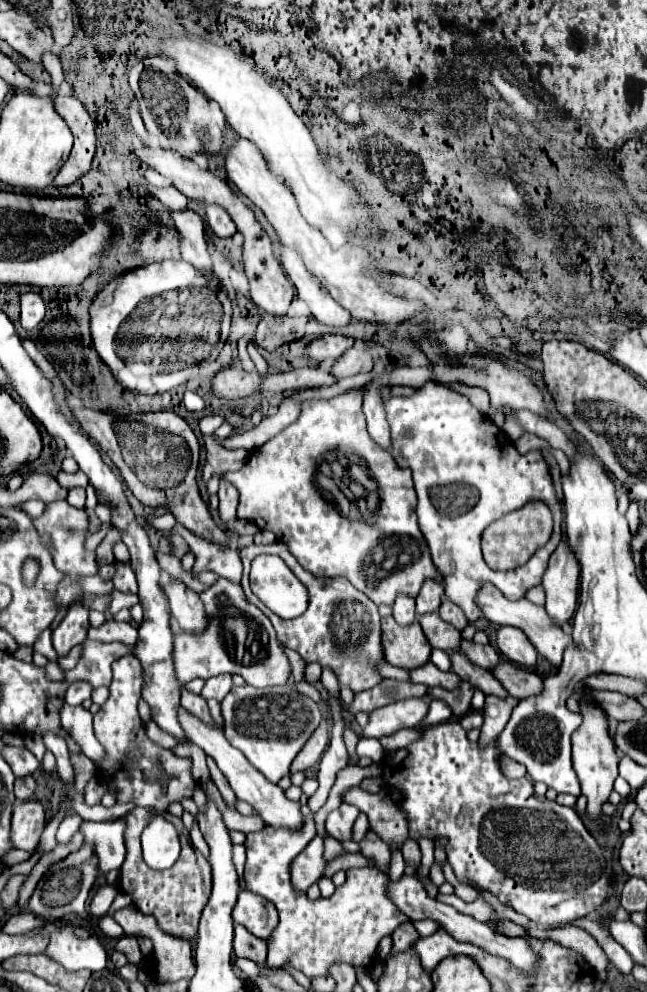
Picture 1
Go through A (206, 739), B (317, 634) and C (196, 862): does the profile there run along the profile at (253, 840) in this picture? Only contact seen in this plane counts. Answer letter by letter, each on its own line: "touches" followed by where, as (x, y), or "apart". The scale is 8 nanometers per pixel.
A: touches (285, 825)
B: touches (333, 672)
C: apart

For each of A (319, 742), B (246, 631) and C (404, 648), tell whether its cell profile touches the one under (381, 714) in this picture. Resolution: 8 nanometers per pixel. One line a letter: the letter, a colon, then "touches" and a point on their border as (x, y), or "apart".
A: apart
B: apart
C: apart

